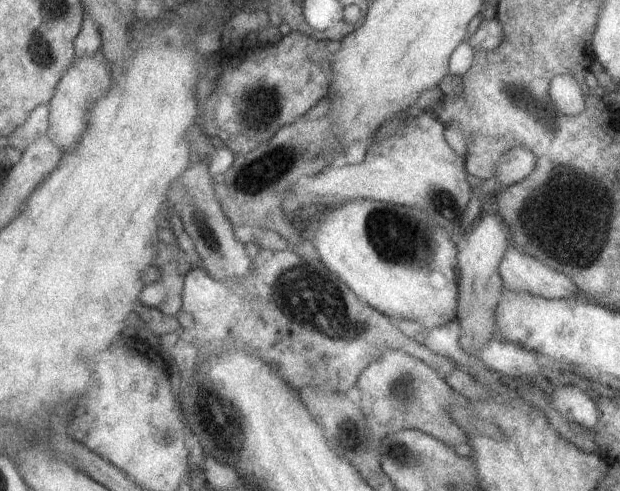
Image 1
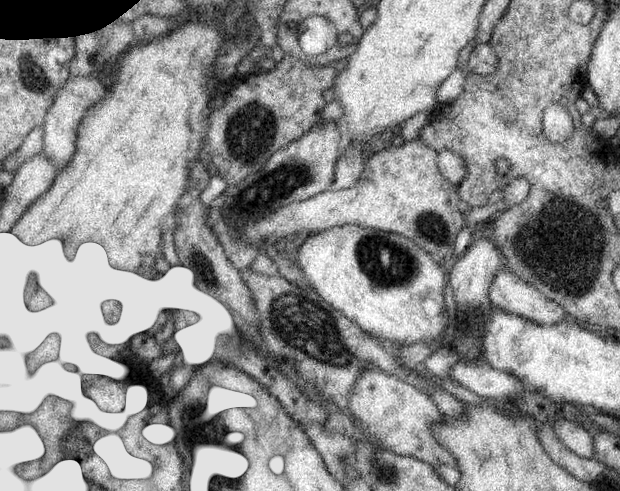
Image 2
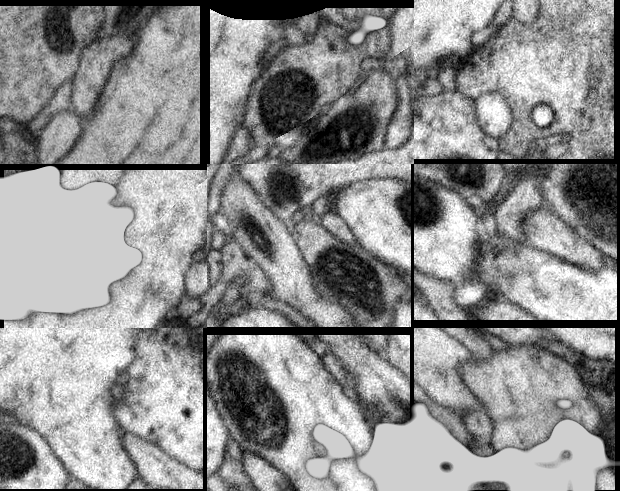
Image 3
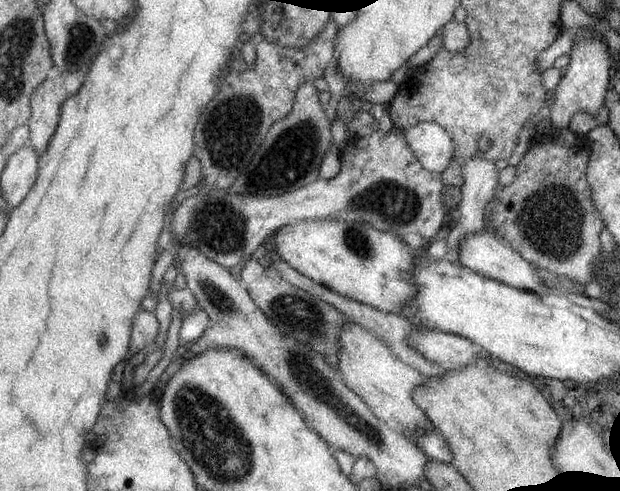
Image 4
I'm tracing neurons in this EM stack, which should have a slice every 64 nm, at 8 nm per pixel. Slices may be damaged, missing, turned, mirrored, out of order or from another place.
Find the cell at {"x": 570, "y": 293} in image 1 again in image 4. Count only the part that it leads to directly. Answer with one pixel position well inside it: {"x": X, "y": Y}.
{"x": 482, "y": 253}

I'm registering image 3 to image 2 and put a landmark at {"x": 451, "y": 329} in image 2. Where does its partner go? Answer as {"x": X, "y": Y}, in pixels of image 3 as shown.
{"x": 492, "y": 274}

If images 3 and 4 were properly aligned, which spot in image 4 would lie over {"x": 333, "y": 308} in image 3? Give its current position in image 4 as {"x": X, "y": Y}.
{"x": 286, "y": 349}

